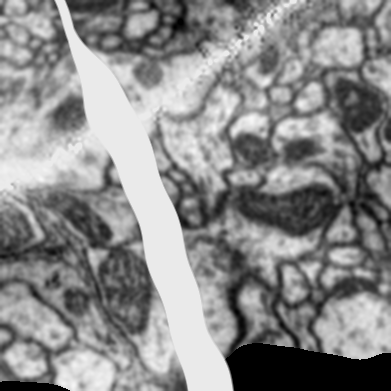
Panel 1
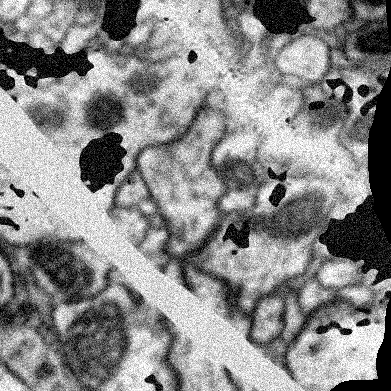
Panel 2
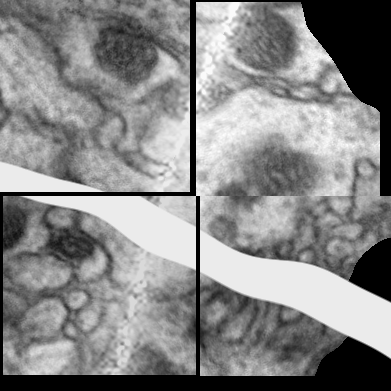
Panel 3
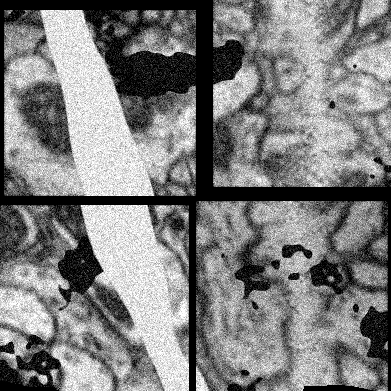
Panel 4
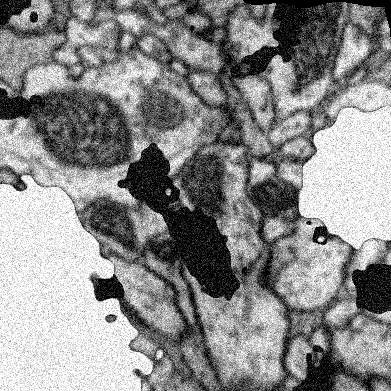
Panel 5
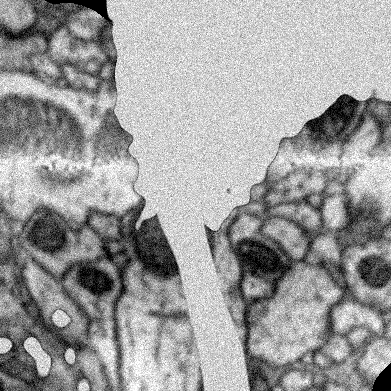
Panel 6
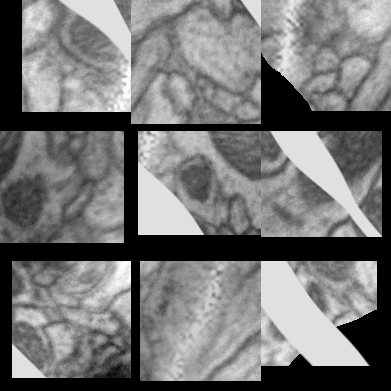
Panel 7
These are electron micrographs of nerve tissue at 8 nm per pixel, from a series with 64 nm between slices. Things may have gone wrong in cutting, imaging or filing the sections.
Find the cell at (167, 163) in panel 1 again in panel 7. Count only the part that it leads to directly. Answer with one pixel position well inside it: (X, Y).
(240, 221)

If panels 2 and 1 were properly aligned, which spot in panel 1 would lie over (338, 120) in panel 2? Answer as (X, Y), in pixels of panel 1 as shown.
(373, 117)

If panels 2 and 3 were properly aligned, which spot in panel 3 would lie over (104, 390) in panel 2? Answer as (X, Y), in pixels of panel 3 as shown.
(96, 15)

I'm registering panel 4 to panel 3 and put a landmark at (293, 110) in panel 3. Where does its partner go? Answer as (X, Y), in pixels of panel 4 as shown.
(19, 162)

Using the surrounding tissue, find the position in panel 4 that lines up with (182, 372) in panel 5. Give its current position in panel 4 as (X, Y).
(146, 364)

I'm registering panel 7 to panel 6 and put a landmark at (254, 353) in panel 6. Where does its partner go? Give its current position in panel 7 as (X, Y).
(171, 31)

